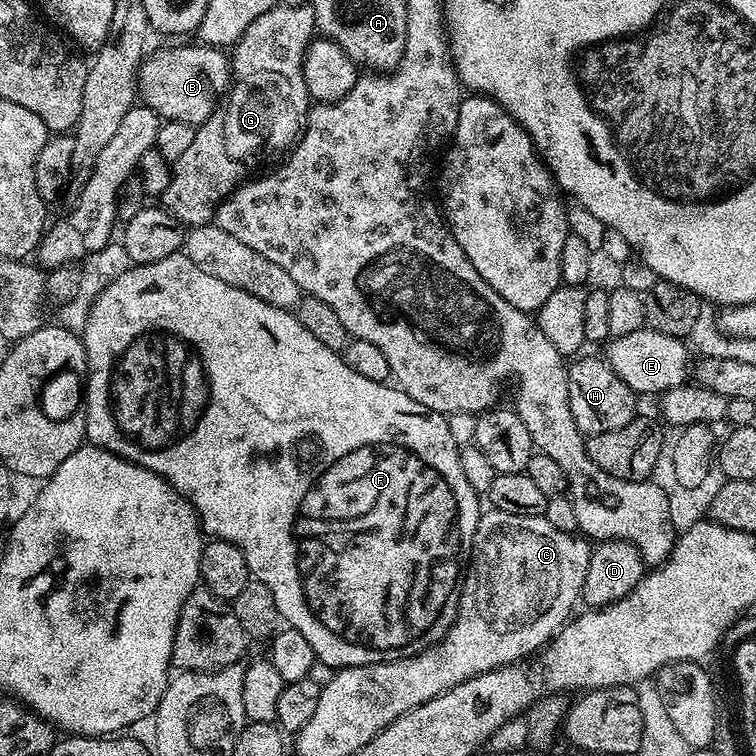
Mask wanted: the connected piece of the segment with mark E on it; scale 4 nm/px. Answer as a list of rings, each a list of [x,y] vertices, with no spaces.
[[[650,327],[634,330],[634,334],[617,336],[607,341],[608,353],[606,359],[609,366],[630,386],[630,390],[637,394],[656,392],[663,394],[672,388],[686,383],[690,376],[690,348],[679,336],[662,334]]]

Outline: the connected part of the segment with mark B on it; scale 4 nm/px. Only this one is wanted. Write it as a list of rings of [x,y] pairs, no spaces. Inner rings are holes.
[[[193,42],[184,44],[181,48],[160,48],[156,53],[145,55],[140,61],[136,73],[136,86],[143,107],[154,110],[160,115],[161,121],[173,120],[187,124],[200,125],[217,111],[222,97],[227,93],[228,85],[232,82],[232,66],[229,57],[221,49],[206,44]]]

